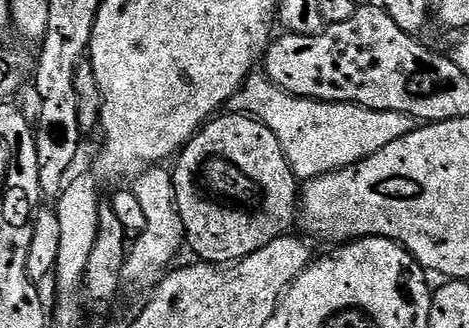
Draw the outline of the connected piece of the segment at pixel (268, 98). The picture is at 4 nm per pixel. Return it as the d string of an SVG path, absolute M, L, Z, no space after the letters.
M260 72L253 73L241 84L240 90L234 92L234 96L226 103L226 110L230 114L246 114L266 128L270 128L270 132L278 136L278 144L282 144L282 152L298 180L317 178L319 174L329 174L332 170L341 170L358 164L382 152L386 144L406 136L414 128L413 119L406 114L389 110L371 110L365 106L355 106L352 102L319 102L313 98L295 98L275 86Z

